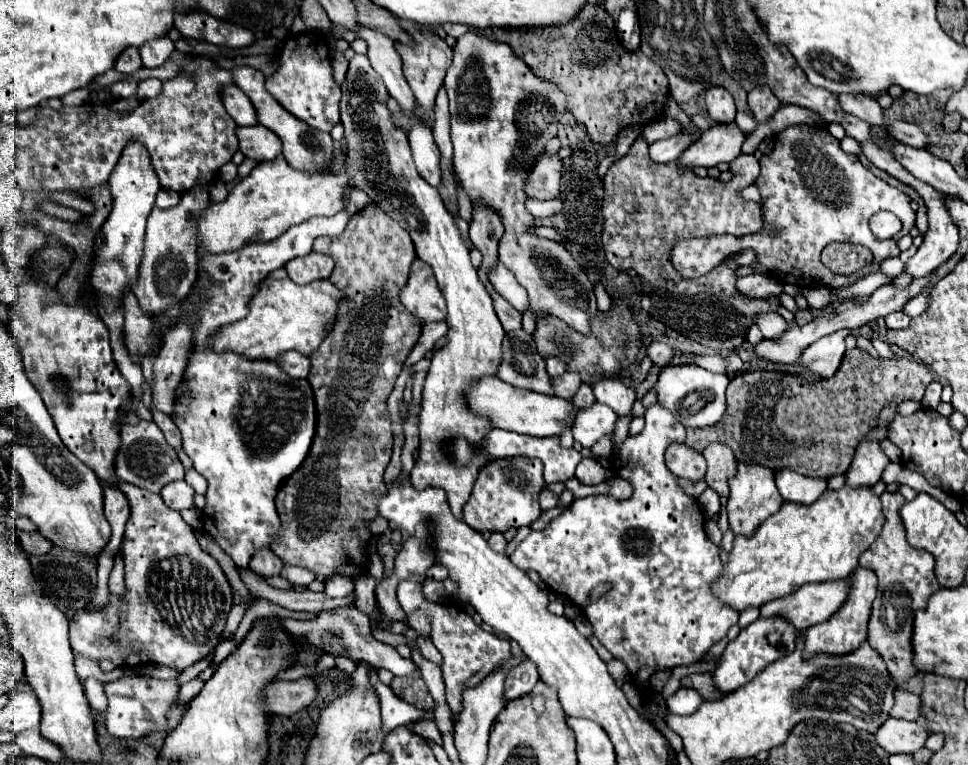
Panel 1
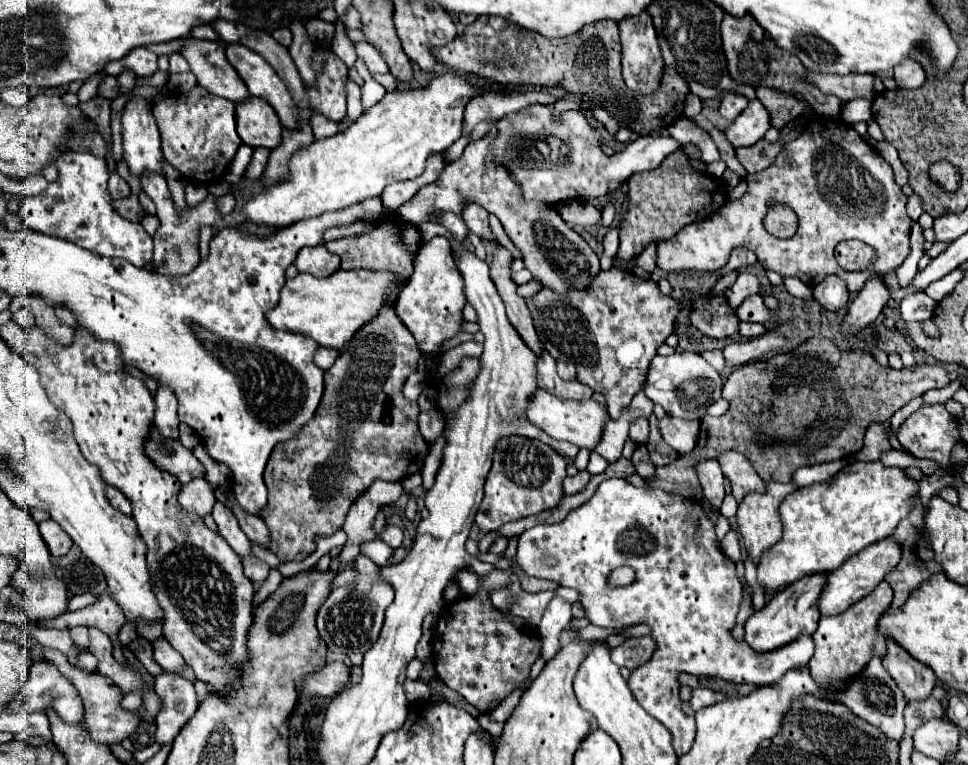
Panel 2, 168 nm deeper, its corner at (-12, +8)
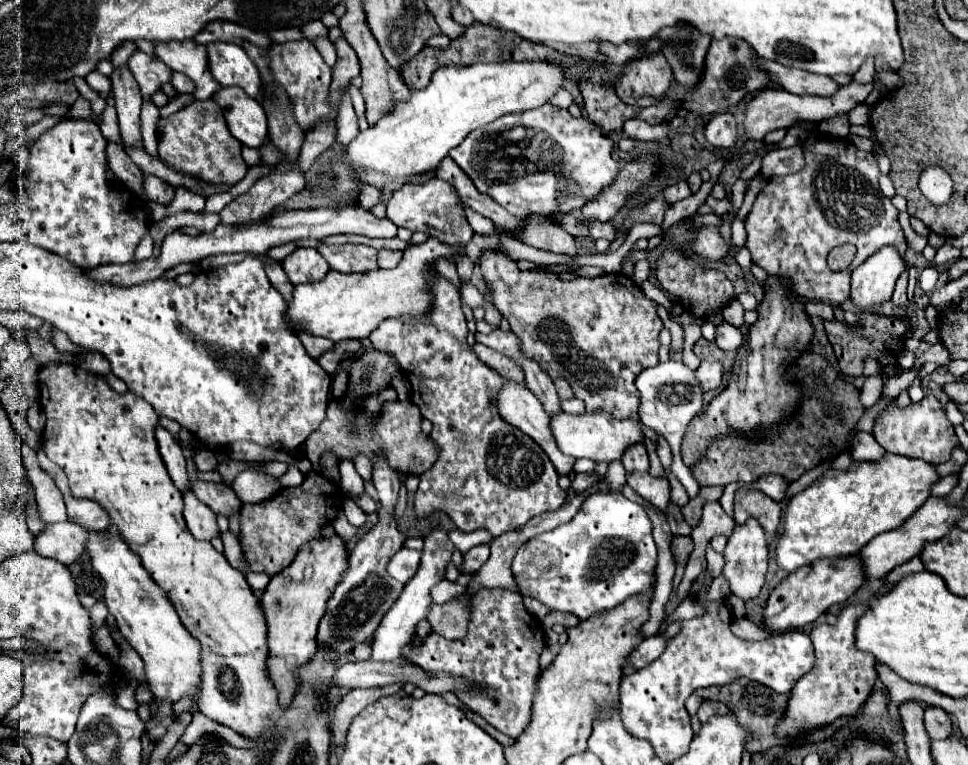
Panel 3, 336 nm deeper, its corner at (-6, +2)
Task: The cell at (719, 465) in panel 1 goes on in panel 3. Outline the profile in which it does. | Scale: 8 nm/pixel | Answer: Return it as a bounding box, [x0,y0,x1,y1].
[734,490,782,540]

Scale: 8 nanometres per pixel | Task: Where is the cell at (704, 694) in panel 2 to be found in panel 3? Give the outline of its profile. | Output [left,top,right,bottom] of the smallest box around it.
[698,700,730,724]

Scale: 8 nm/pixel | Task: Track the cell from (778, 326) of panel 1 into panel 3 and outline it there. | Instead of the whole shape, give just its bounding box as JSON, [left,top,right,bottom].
[722,298,744,326]

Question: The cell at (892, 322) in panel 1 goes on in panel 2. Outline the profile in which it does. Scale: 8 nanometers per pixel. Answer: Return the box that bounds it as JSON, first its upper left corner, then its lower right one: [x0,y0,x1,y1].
[900,292,936,322]

